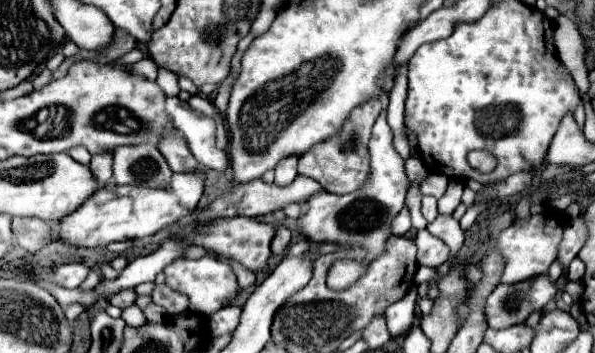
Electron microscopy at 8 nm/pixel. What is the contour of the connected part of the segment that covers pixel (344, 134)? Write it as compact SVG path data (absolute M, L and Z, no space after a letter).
M369 98L367 102L351 110L347 122L343 122L341 130L337 130L335 136L315 144L311 150L299 156L299 174L317 180L323 186L323 190L333 192L333 194L347 194L347 192L355 192L363 188L371 174L367 144L371 140L371 130L379 112L381 112L379 98Z

